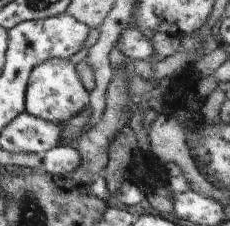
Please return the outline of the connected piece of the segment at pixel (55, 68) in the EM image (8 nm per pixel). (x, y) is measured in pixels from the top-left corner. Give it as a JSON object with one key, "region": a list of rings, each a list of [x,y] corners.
{"region":[[[54,58],[42,62],[30,72],[25,102],[26,112],[60,126],[66,125],[69,119],[89,105],[89,92],[84,90],[76,74],[75,65],[69,59]]]}

